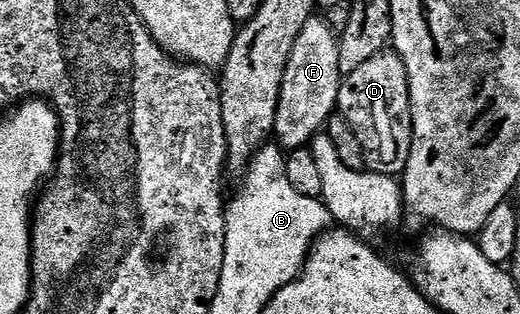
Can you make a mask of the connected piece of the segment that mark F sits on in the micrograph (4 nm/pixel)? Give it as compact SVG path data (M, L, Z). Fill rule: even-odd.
M312 16L301 28L297 44L289 56L281 84L279 107L275 117L274 137L284 151L306 147L326 127L339 104L339 40L336 27L323 16Z

